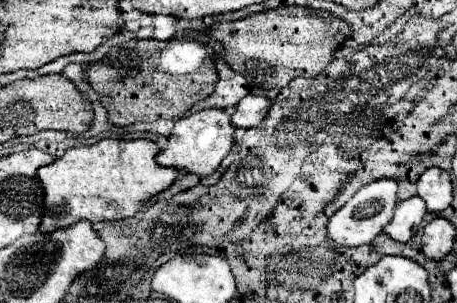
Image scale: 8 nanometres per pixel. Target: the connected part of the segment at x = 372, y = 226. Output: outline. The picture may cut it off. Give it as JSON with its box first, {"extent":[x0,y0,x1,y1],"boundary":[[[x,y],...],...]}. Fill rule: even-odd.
{"extent":[329,179,397,247],"boundary":[[[377,179],[369,185],[363,185],[329,221],[329,237],[335,241],[335,245],[347,245],[357,247],[371,243],[383,227],[393,219],[393,209],[397,205],[397,181],[395,179]]]}

